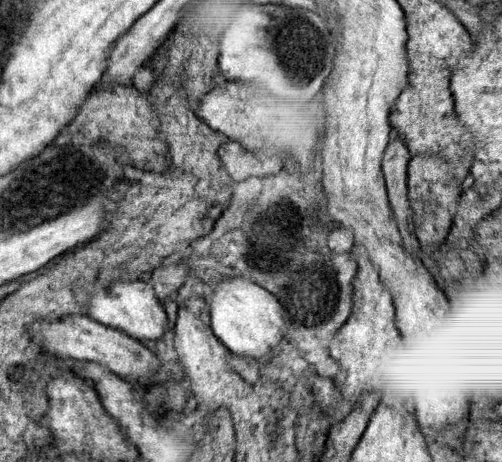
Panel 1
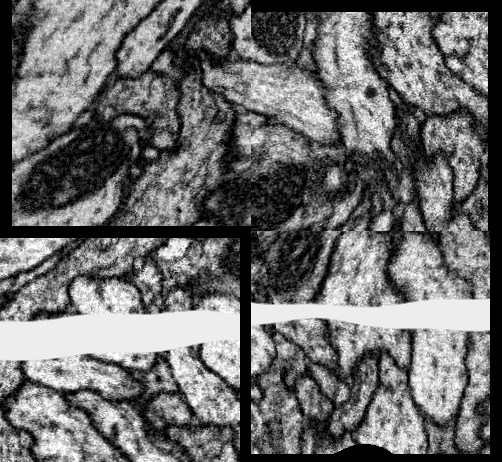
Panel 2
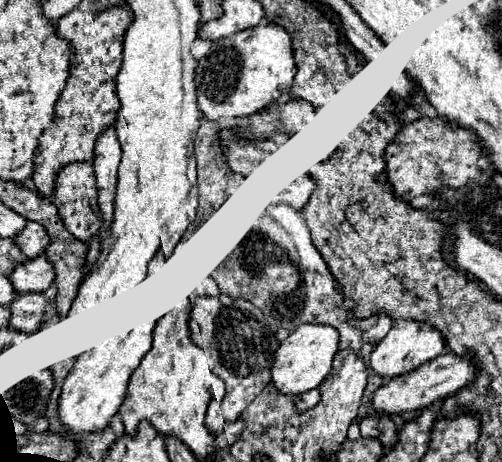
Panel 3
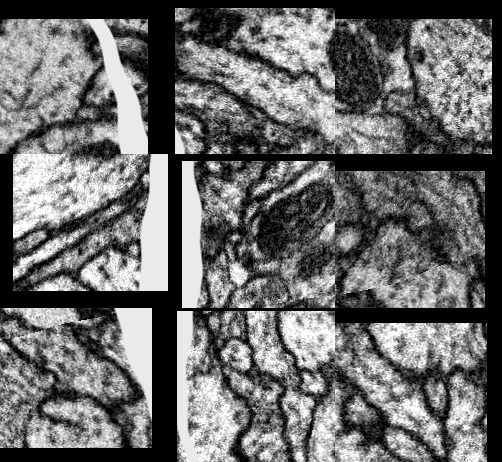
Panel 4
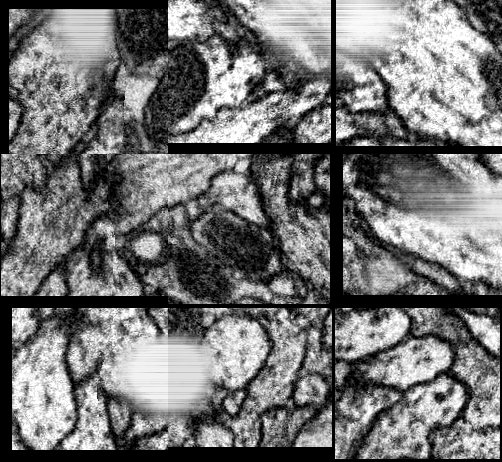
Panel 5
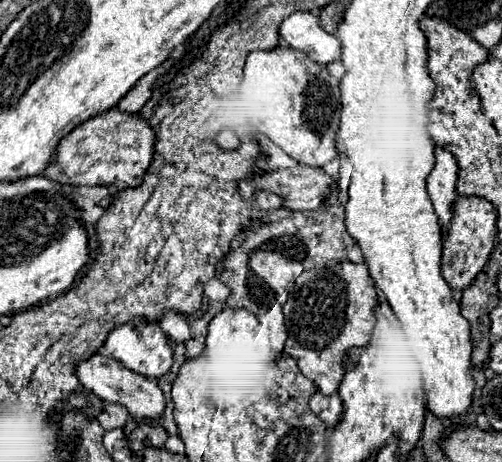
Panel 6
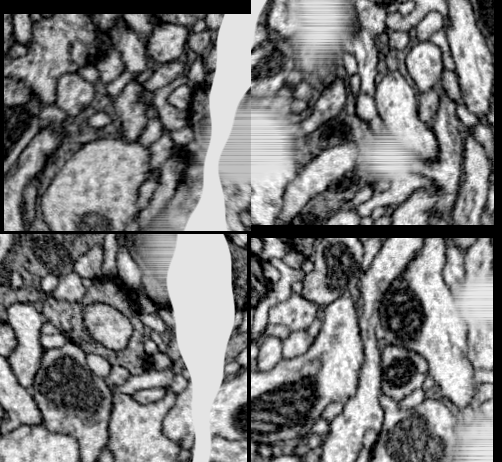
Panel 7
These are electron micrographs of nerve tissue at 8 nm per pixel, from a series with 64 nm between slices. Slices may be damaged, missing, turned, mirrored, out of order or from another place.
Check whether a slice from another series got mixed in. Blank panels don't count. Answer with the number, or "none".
7

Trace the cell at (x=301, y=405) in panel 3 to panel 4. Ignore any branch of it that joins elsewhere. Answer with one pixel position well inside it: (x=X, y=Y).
(x=309, y=333)

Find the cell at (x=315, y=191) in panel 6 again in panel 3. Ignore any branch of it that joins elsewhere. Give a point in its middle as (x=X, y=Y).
(x=246, y=159)

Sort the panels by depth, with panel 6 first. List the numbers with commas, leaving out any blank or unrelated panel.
6, 3, 1, 2, 5, 4

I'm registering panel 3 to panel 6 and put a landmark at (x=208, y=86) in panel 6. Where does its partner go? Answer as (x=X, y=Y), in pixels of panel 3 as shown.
(x=329, y=63)

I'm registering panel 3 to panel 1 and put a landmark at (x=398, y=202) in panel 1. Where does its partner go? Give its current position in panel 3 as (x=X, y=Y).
(x=107, y=197)

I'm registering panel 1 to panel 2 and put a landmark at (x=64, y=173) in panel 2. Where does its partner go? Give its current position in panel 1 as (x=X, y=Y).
(x=48, y=189)

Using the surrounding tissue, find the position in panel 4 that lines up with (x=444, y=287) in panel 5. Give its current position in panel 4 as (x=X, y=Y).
(x=67, y=240)

